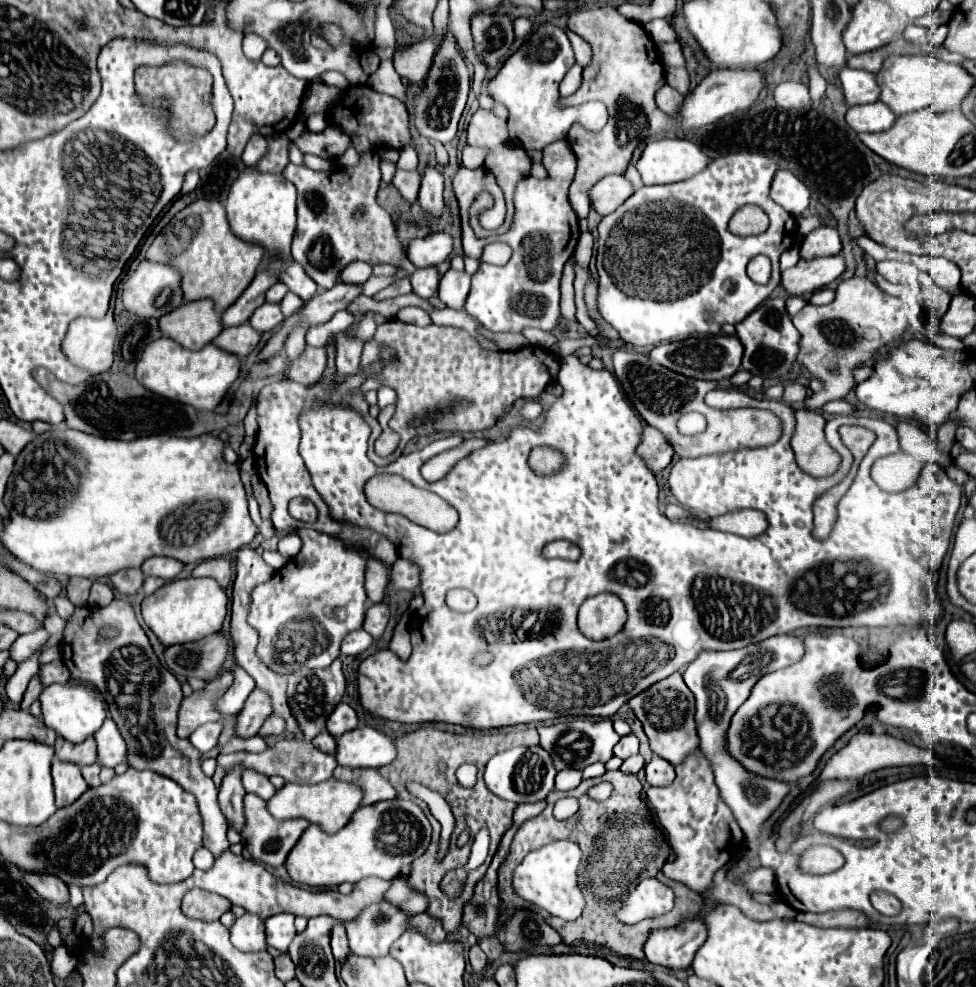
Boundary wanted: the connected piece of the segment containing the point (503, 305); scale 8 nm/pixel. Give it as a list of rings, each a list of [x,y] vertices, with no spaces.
[[[567,142],[549,144],[543,148],[543,166],[549,172],[547,180],[525,178],[517,184],[515,218],[507,234],[479,240],[469,226],[469,220],[465,220],[465,210],[461,210],[465,256],[481,258],[483,248],[491,242],[505,242],[513,250],[513,256],[505,266],[493,266],[481,262],[479,270],[473,274],[471,292],[465,300],[467,314],[473,316],[485,330],[493,334],[499,332],[521,334],[523,328],[553,330],[561,316],[559,282],[561,282],[563,266],[571,258],[581,234],[577,224],[577,214],[573,212],[567,200],[567,188],[577,168],[575,152],[569,148]]]

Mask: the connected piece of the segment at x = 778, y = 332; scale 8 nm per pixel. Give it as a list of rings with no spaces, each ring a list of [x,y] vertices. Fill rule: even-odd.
[[[769,298],[765,304],[757,308],[757,312],[751,312],[735,328],[737,328],[737,338],[741,340],[745,348],[743,368],[747,372],[751,372],[753,376],[761,376],[761,378],[781,378],[791,370],[797,350],[799,350],[797,348],[799,332],[791,324],[783,298]]]

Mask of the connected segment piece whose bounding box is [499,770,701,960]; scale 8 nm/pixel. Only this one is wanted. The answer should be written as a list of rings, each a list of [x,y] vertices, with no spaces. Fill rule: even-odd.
[[[621,770],[605,772],[599,778],[583,780],[575,790],[571,790],[567,794],[553,790],[547,796],[547,808],[539,816],[527,820],[519,828],[519,832],[515,834],[513,844],[511,844],[511,854],[507,856],[505,864],[499,870],[499,896],[501,896],[503,906],[505,906],[503,912],[513,912],[515,908],[525,908],[525,906],[529,908],[529,902],[521,900],[513,892],[513,878],[511,876],[513,876],[517,864],[525,858],[527,852],[531,852],[535,848],[541,848],[549,840],[571,840],[571,842],[579,844],[579,848],[583,852],[583,862],[581,862],[579,876],[581,876],[581,880],[585,880],[585,884],[587,884],[585,892],[589,894],[583,916],[575,922],[565,922],[561,918],[555,918],[555,916],[543,912],[545,920],[561,934],[565,944],[571,944],[575,940],[585,940],[585,942],[591,942],[591,944],[607,946],[617,954],[643,960],[645,958],[643,944],[649,936],[649,930],[675,926],[681,920],[693,916],[697,912],[699,904],[701,904],[699,902],[701,896],[695,894],[693,890],[689,890],[685,884],[679,884],[675,880],[669,880],[669,878],[661,876],[661,868],[663,868],[671,848],[665,840],[665,834],[655,824],[645,800],[641,798],[641,782],[633,774],[623,774]],[[601,780],[607,780],[607,782],[613,784],[613,794],[605,802],[595,802],[595,800],[587,798],[587,790]],[[563,796],[577,796],[579,798],[579,810],[569,820],[559,822],[559,820],[553,818],[551,806]],[[649,876],[651,878],[661,878],[661,882],[665,882],[675,892],[675,908],[671,912],[659,916],[659,918],[643,920],[643,922],[633,924],[633,926],[617,922],[613,918],[613,898],[623,896],[629,888],[635,888],[639,884],[639,880],[649,878]]]

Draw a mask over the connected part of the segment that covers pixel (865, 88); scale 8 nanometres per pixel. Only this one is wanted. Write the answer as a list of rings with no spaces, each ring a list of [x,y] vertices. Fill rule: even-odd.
[[[843,68],[839,72],[839,78],[841,78],[843,98],[845,98],[847,106],[871,104],[871,102],[877,102],[881,96],[881,88],[877,84],[877,78],[871,72]]]

